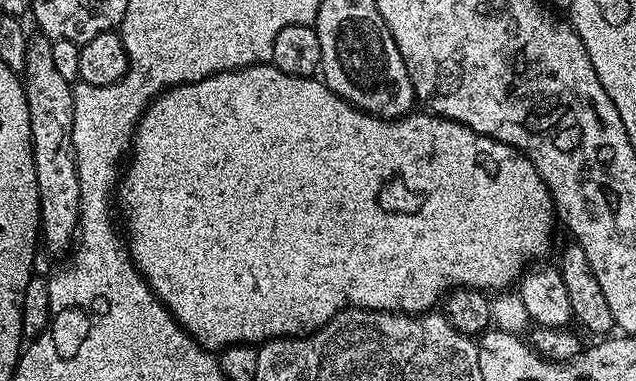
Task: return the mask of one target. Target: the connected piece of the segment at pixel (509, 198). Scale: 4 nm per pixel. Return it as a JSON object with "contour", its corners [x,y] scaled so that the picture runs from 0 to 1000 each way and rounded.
{"contour":[[[399,165],[395,176],[376,176],[371,186],[349,186],[340,197],[322,202],[308,218],[285,218],[280,228],[266,228],[255,249],[239,260],[231,276],[231,294],[219,312],[219,328],[212,339],[209,394],[203,407],[203,425],[197,438],[197,457],[184,491],[184,533],[200,551],[200,606],[197,596],[197,635],[206,682],[211,685],[214,706],[225,719],[225,735],[237,751],[242,769],[266,811],[266,822],[294,871],[303,882],[316,908],[333,927],[343,927],[352,911],[366,911],[376,903],[407,906],[423,890],[443,890],[447,885],[469,885],[491,869],[500,869],[527,835],[528,822],[553,801],[568,806],[574,816],[621,816],[621,764],[634,764],[634,743],[646,743],[646,764],[671,764],[671,743],[684,743],[684,764],[698,777],[711,759],[739,759],[761,769],[785,769],[811,740],[824,719],[825,703],[840,680],[847,680],[866,648],[866,614],[876,596],[876,556],[873,530],[866,525],[866,507],[857,475],[844,454],[844,444],[818,407],[810,386],[794,381],[767,354],[750,349],[731,328],[725,328],[711,312],[698,312],[693,302],[682,297],[665,297],[671,302],[653,302],[642,297],[627,312],[599,312],[593,302],[582,302],[577,291],[568,291],[563,281],[553,281],[544,270],[530,244],[514,231],[514,220],[502,202],[467,202],[436,181],[432,168]]]}

